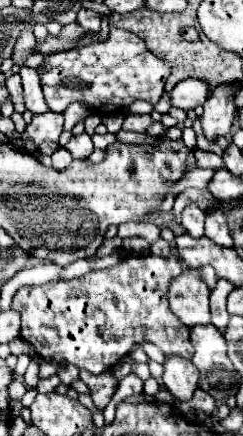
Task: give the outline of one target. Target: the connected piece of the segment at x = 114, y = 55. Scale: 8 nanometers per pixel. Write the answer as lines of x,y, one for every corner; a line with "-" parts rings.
110,27
108,41
48,55
38,67
38,73
42,73
42,91
48,109
62,113
74,101
86,101
94,109
100,109
104,105
122,109
138,99
156,105
164,93
164,83
170,75
170,67
166,61
150,53
138,35

